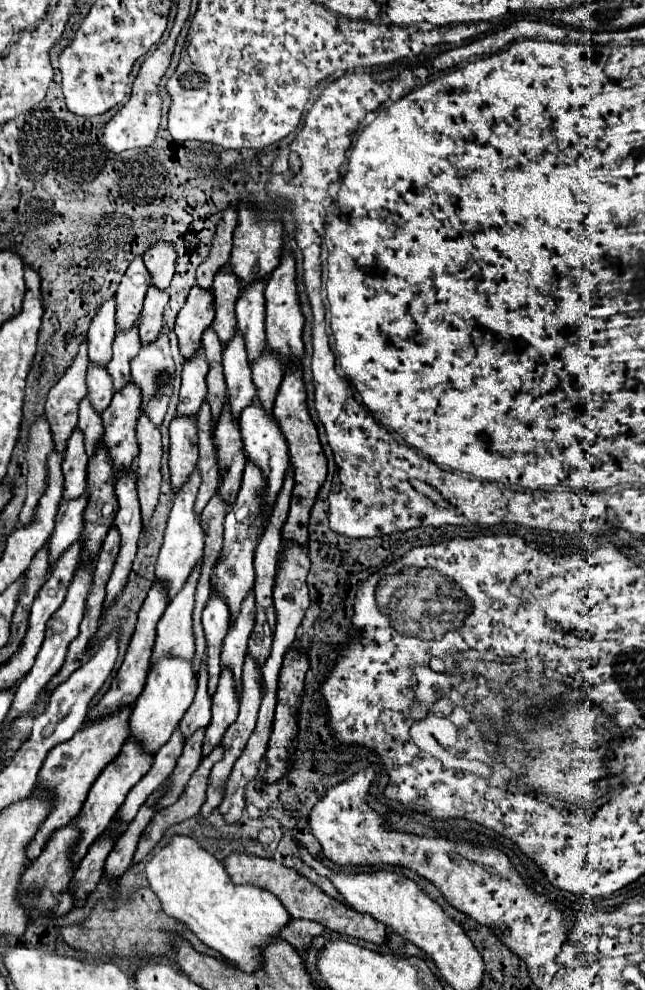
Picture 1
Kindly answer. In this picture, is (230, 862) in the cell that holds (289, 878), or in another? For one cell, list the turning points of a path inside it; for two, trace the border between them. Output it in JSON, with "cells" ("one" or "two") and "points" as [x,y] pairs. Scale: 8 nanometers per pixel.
{"cells":"one","points":[[259,869]]}

